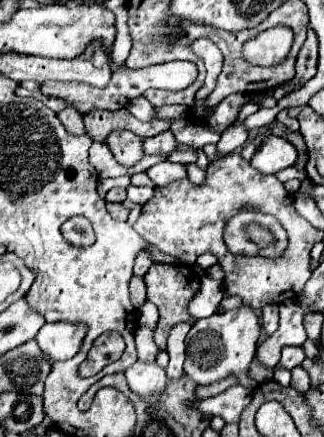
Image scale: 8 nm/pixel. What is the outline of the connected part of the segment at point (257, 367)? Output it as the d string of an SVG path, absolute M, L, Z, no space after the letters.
M254 357L250 364L248 376L257 381L258 384L262 384L262 382L272 380L273 369L266 368L266 366L262 366L262 364L258 362L258 359Z

